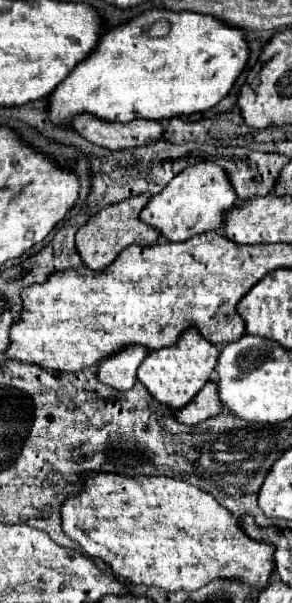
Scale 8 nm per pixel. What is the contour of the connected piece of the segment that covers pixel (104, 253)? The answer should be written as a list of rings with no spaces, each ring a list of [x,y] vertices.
[[[139,194],[139,196],[133,196],[133,198],[125,200],[125,202],[107,206],[105,210],[99,210],[97,214],[93,214],[89,218],[89,222],[79,228],[79,232],[75,236],[75,246],[77,246],[77,252],[79,252],[79,256],[81,256],[81,260],[83,260],[83,264],[87,268],[103,270],[127,246],[131,246],[131,244],[151,246],[151,244],[155,244],[159,240],[159,232],[139,220],[139,212],[145,208],[145,204],[149,202],[149,198],[151,198],[149,194]]]

